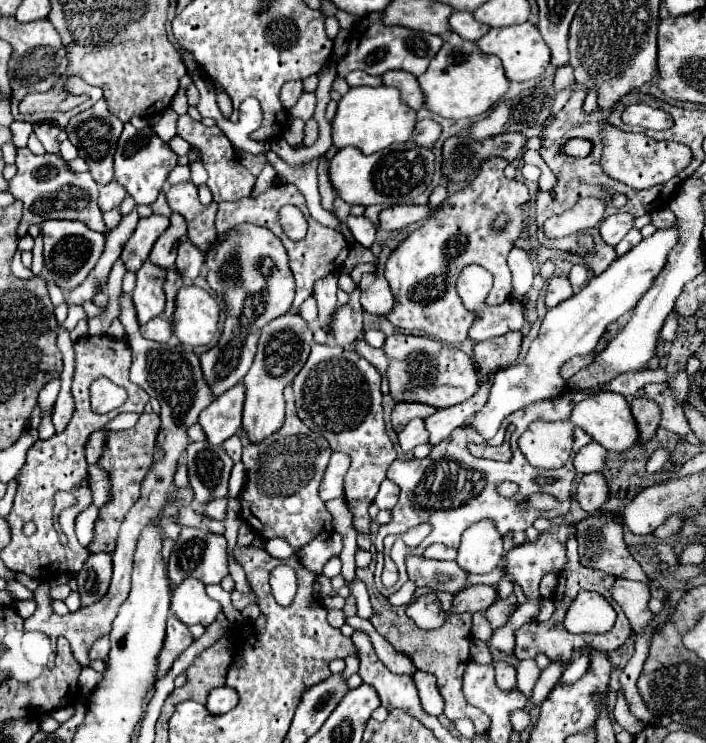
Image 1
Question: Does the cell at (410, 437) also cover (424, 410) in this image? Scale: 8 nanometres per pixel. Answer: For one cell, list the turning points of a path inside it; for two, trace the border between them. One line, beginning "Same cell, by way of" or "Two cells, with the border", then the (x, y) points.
Two cells, with the border (398, 433), (402, 432), (403, 428), (405, 428), (405, 426), (411, 420), (413, 420), (413, 418), (420, 418), (425, 421)

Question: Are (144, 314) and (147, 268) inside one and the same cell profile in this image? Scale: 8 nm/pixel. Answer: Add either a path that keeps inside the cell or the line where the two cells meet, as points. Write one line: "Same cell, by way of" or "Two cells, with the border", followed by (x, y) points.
Same cell, by way of (146, 293)

